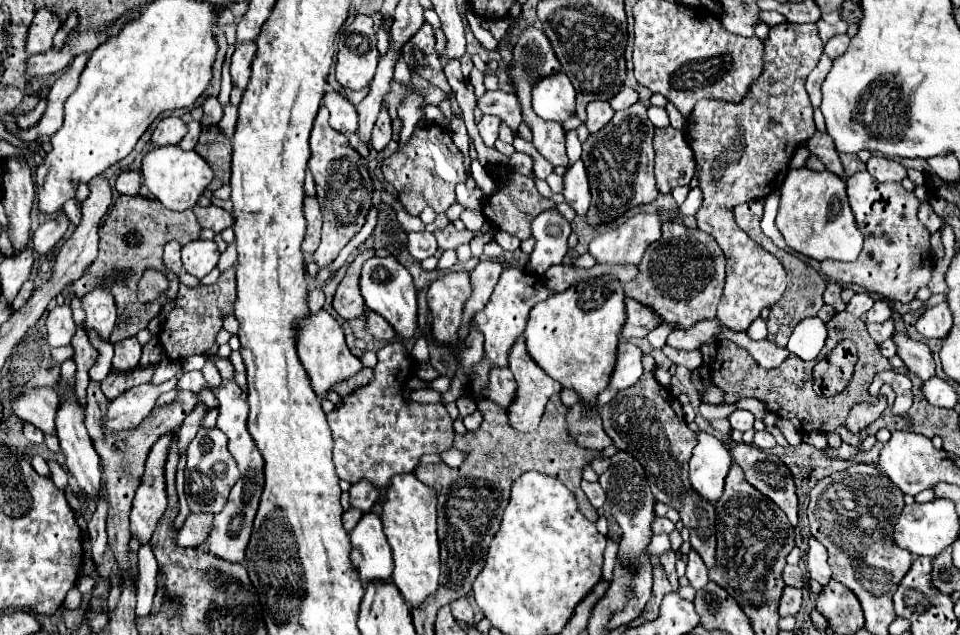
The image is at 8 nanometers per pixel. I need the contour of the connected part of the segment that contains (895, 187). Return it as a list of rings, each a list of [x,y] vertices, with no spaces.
[[[868,171],[852,175],[848,181],[848,201],[856,217],[856,227],[864,235],[864,247],[854,263],[826,259],[820,263],[830,281],[842,285],[858,285],[870,293],[910,303],[916,291],[930,281],[932,255],[930,231],[918,221],[918,197],[900,183],[878,183]]]

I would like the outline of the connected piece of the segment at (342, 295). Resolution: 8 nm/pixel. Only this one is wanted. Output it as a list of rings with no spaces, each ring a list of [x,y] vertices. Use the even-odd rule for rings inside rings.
[[[368,249],[366,253],[360,253],[352,265],[348,267],[342,283],[338,285],[336,289],[336,295],[334,295],[334,309],[336,313],[342,317],[342,319],[356,319],[360,317],[364,311],[366,311],[366,305],[362,301],[362,293],[358,289],[358,277],[360,277],[360,271],[362,271],[362,265],[366,259],[374,257],[374,249]]]

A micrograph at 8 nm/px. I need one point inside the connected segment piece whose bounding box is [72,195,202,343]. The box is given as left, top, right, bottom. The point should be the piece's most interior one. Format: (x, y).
(136, 229)

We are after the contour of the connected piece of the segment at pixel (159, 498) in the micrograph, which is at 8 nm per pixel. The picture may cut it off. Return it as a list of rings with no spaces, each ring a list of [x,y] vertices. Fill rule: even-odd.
[[[168,433],[168,435],[162,435],[152,445],[148,459],[146,459],[146,471],[144,471],[142,483],[134,495],[130,527],[132,527],[132,535],[136,535],[140,539],[140,543],[150,541],[150,537],[168,505],[164,465],[166,465],[166,457],[168,457],[172,439],[174,439],[174,433]]]

